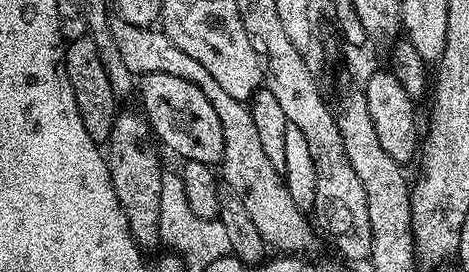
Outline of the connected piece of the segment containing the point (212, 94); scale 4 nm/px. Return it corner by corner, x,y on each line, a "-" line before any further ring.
115,16
111,19
111,31
113,32
113,40
117,43
117,49
121,51
121,60
125,60
125,68
129,68
132,74
136,76
144,74
177,76
181,80
189,80
189,84
197,84
197,88
201,88
201,92
205,92
205,100
209,100
209,104
213,104
213,112
217,112
217,120
221,120
221,132
223,133
222,181
227,181
224,182
226,189
233,191
237,200
241,200
241,204
245,204
245,209
249,211
249,216
253,219
257,232
261,232
268,247
275,249
276,246
279,249
276,251
286,252
291,256
303,256
308,253
306,250
313,249
315,234
311,231
312,223
309,218
309,223
307,223
307,218
303,215
306,214
304,207
299,205
292,187
283,183
284,175
277,168
273,168
269,156
264,152
251,115
250,105
229,96
229,92
225,92
225,88
221,88
221,84
217,84
217,80
213,80
212,74
197,60
193,60
193,56
188,56
181,48
177,48
177,44
173,44
173,40
169,40
169,36
163,33
162,29
134,26
123,18

